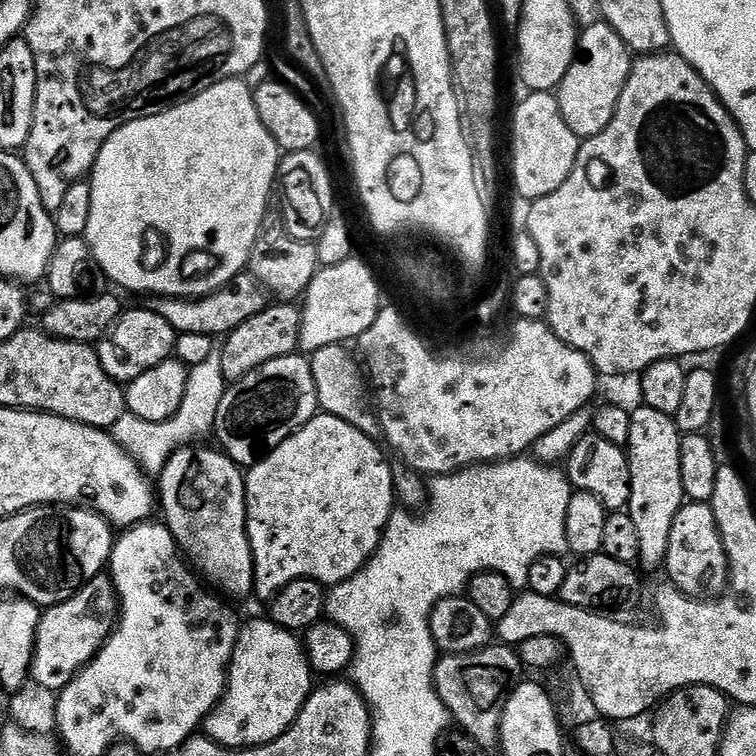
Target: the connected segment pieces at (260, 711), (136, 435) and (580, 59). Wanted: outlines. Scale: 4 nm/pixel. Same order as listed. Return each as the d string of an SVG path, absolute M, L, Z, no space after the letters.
M271 618L252 620L240 629L236 650L228 672L228 687L224 696L216 703L215 710L204 721L202 728L207 735L229 746L255 746L268 744L288 729L304 711L304 704L314 691L314 667L308 659L301 637L291 628L276 624Z
M219 354L206 358L206 362L198 362L188 373L188 385L184 388L184 397L180 409L169 420L162 422L146 422L146 418L138 418L136 413L128 410L110 429L113 439L117 440L137 463L149 474L160 474L180 448L199 441L216 427L218 410L222 406L222 398L226 391L226 381L222 370L222 358Z
M607 22L599 23L579 33L576 58L570 70L566 70L566 78L562 78L555 93L566 124L581 138L602 134L602 130L610 126L634 63L633 53L629 52L626 42L618 38L616 31Z

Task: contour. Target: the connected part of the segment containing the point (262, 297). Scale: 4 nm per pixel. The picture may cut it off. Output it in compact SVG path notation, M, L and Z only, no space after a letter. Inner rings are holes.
M245 270L231 284L211 292L209 296L157 296L151 301L150 307L154 314L162 314L162 318L174 326L177 334L206 334L213 338L226 338L238 330L242 322L250 322L254 314L262 314L262 310L269 307L269 304L268 288L251 271Z

